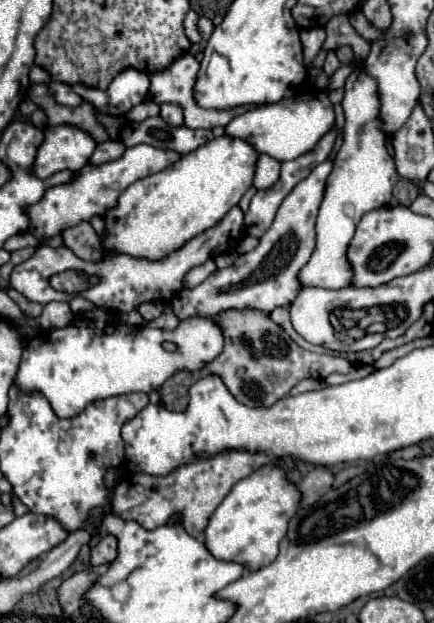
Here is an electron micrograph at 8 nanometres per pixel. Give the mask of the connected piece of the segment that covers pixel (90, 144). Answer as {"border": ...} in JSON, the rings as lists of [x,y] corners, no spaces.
{"border":[[[46,127],[32,173],[46,179],[64,169],[78,171],[88,163],[94,149],[96,141],[78,127]]]}

